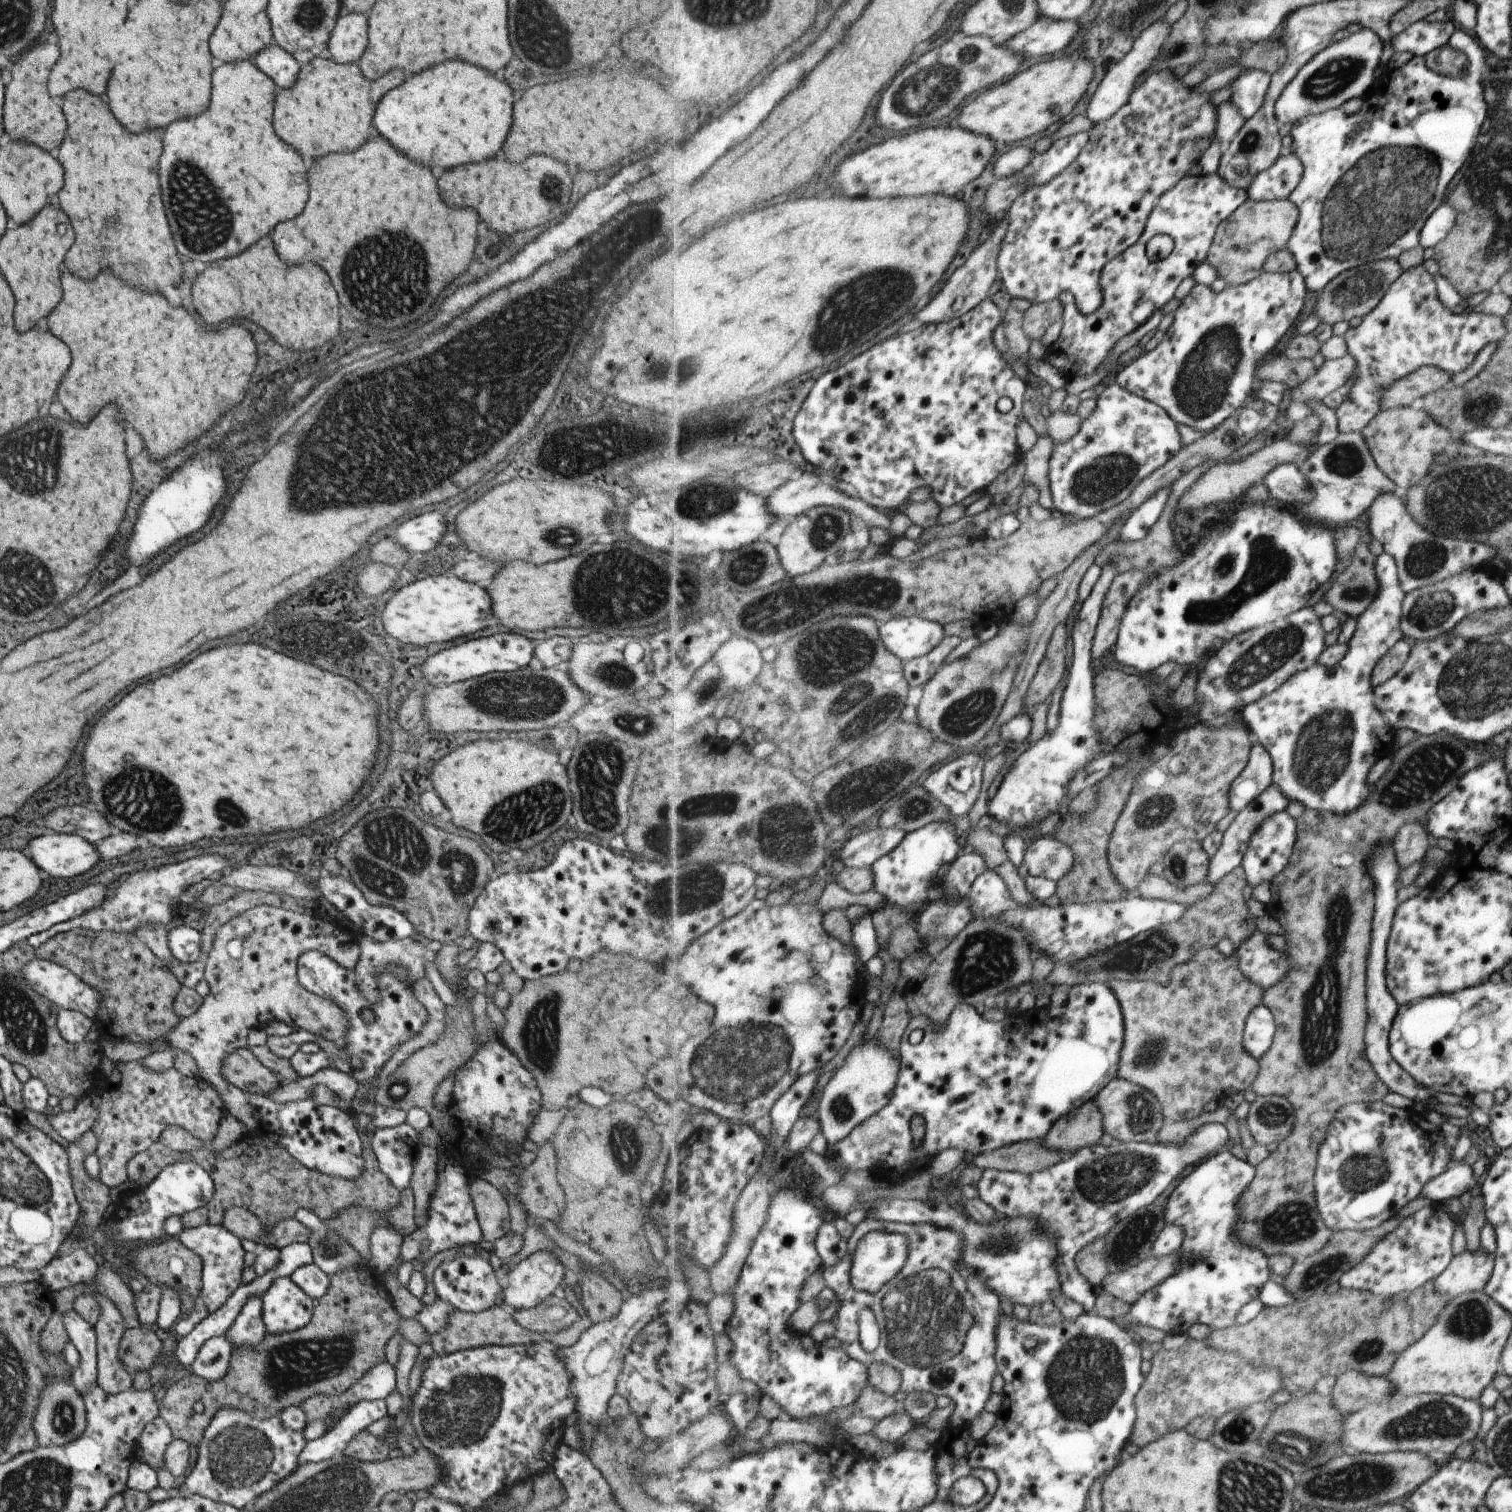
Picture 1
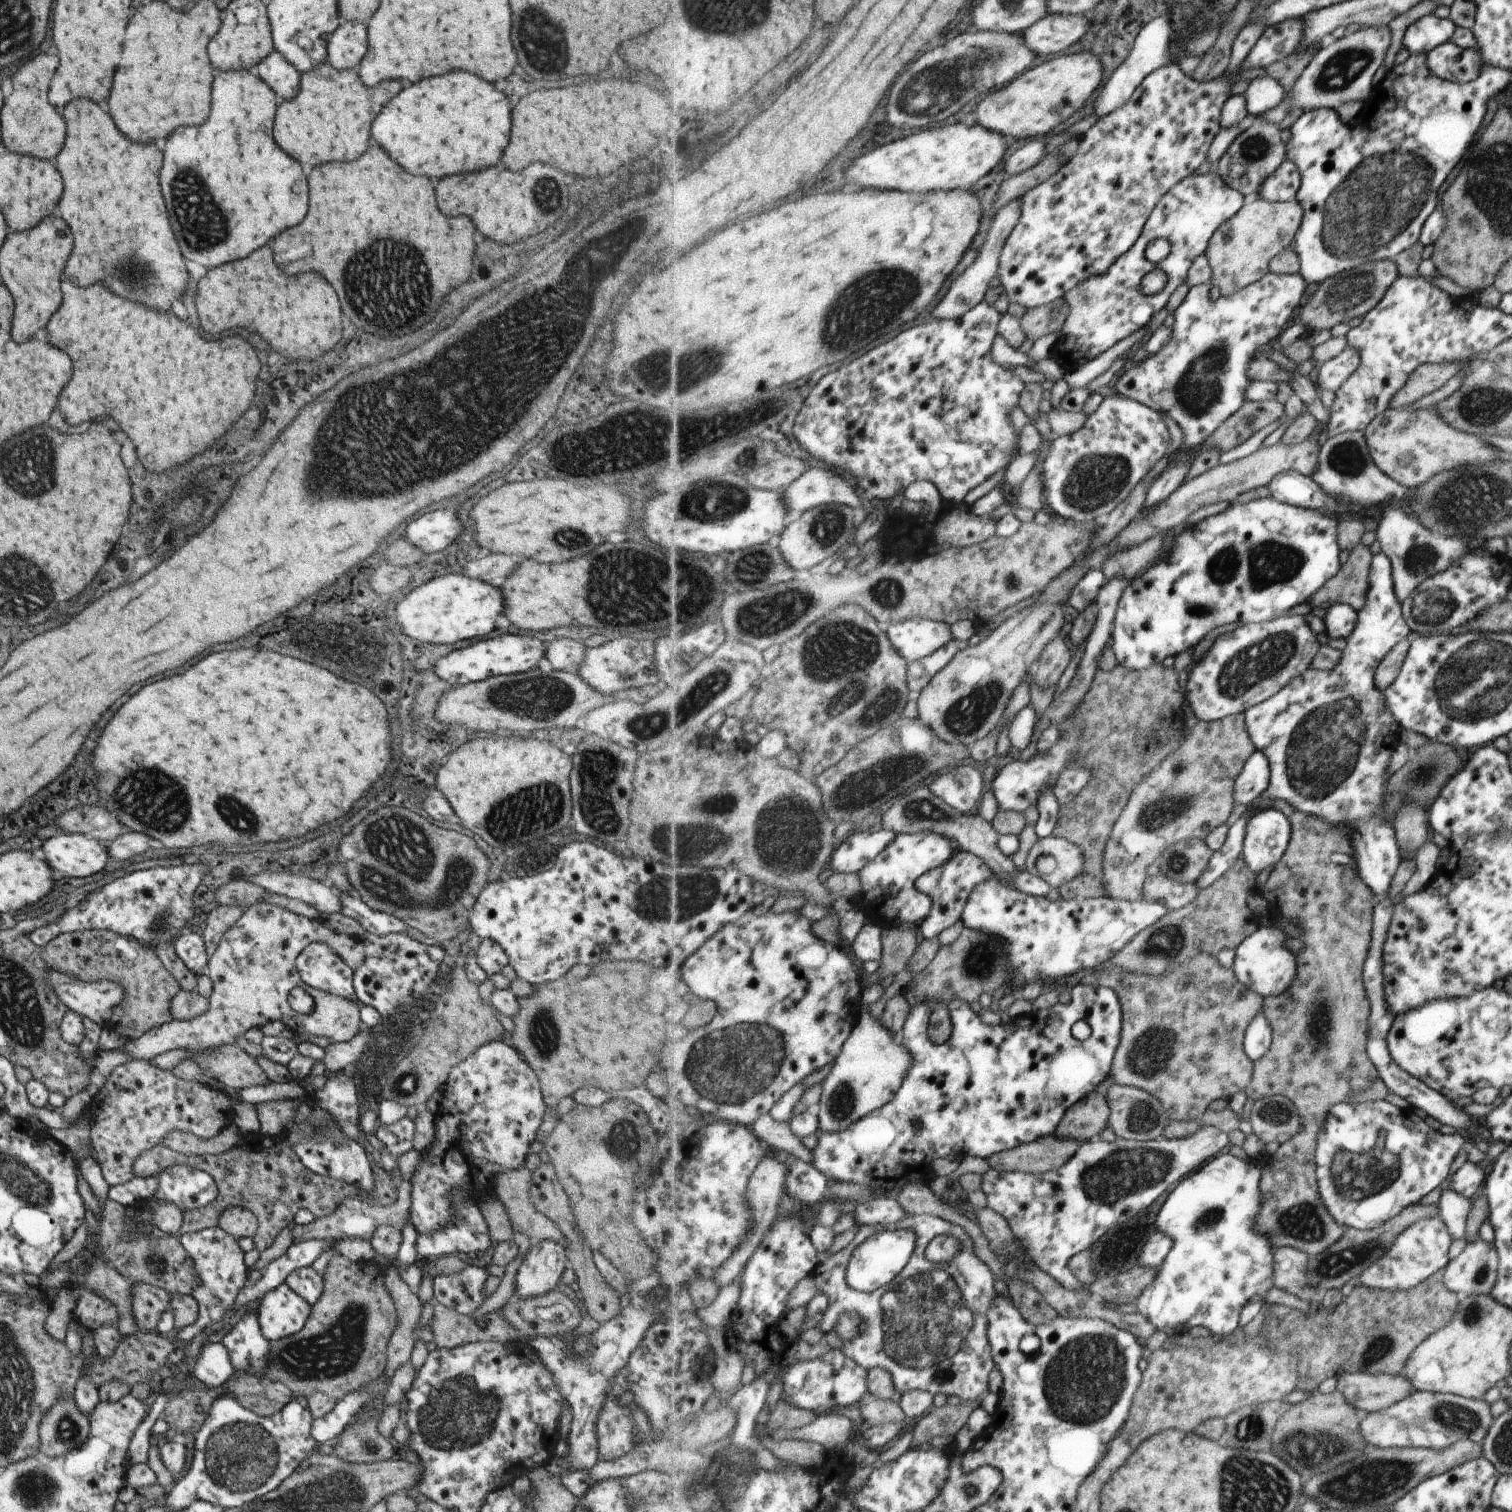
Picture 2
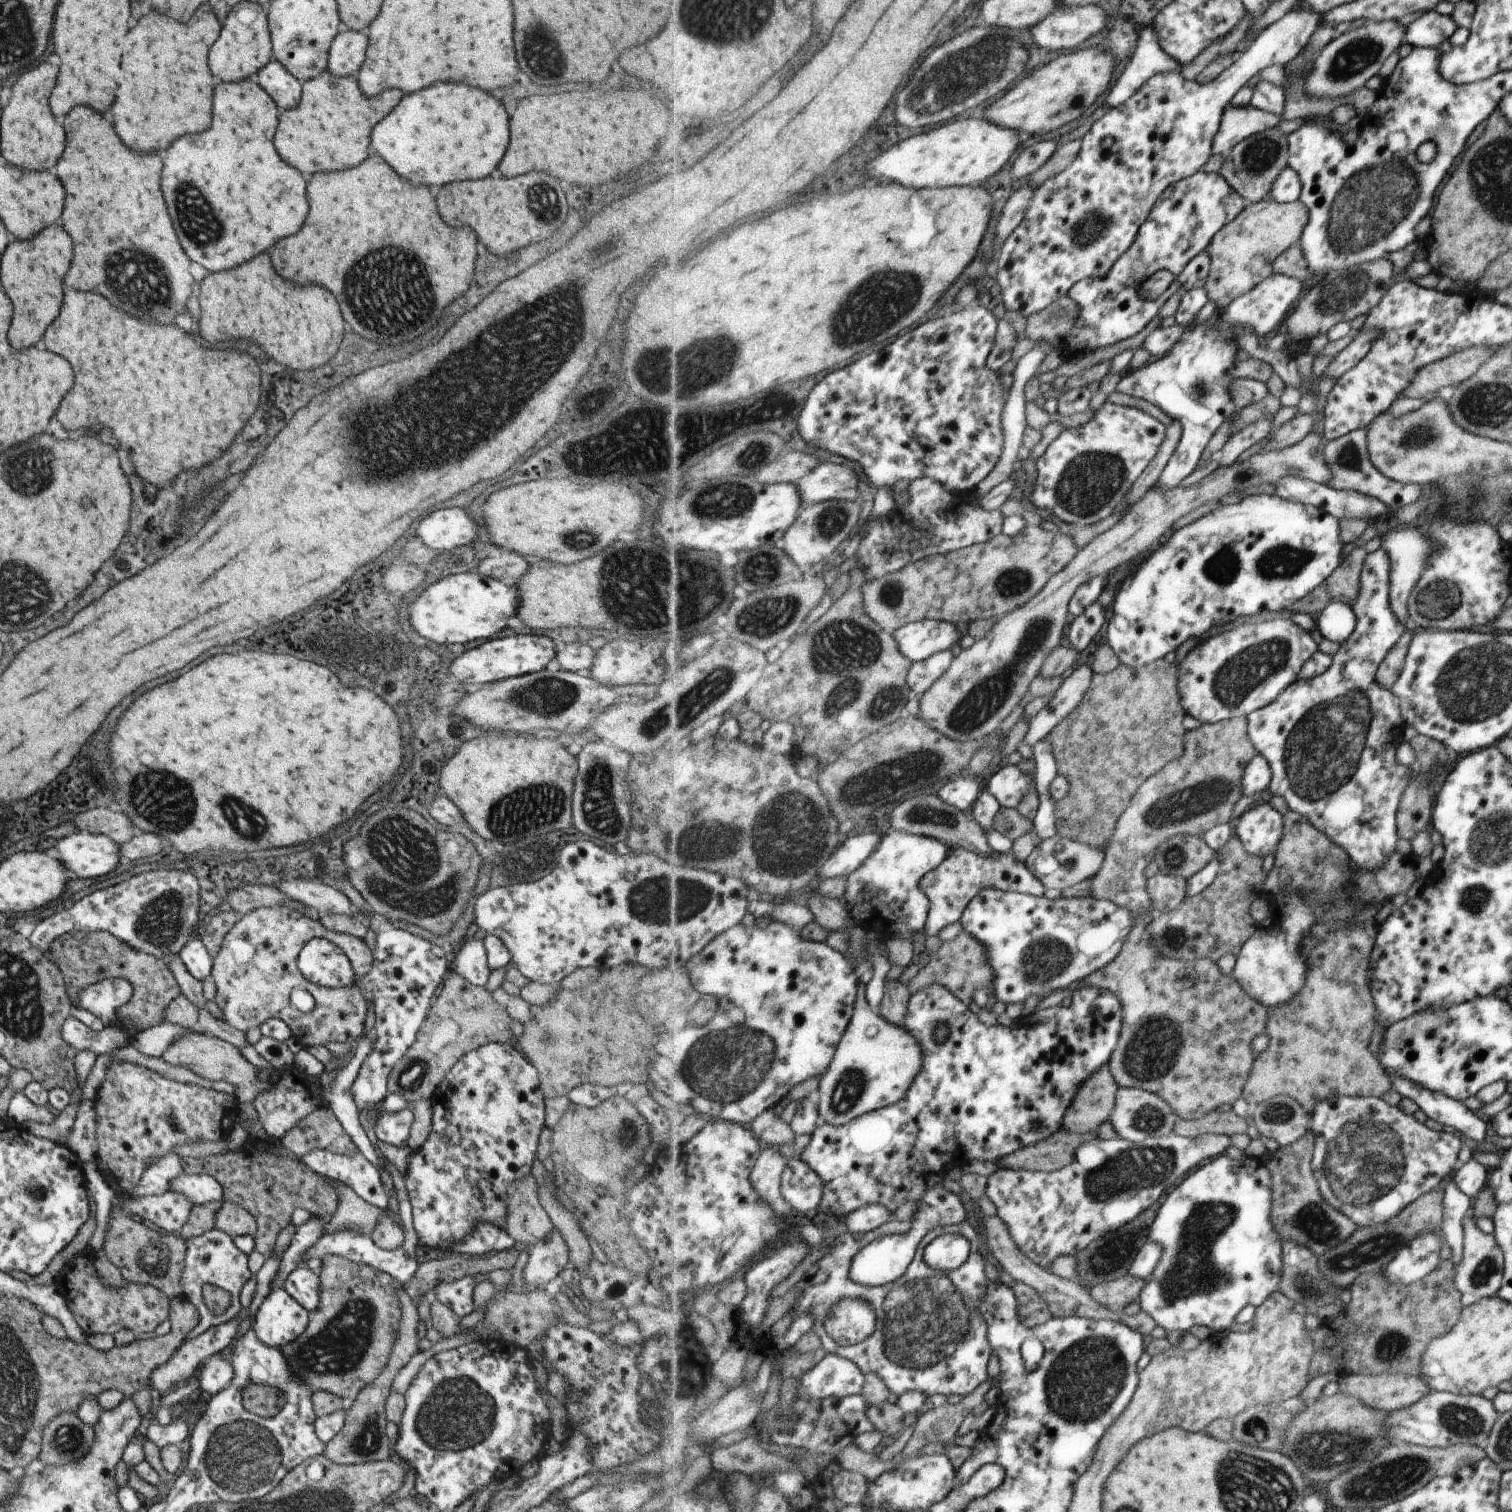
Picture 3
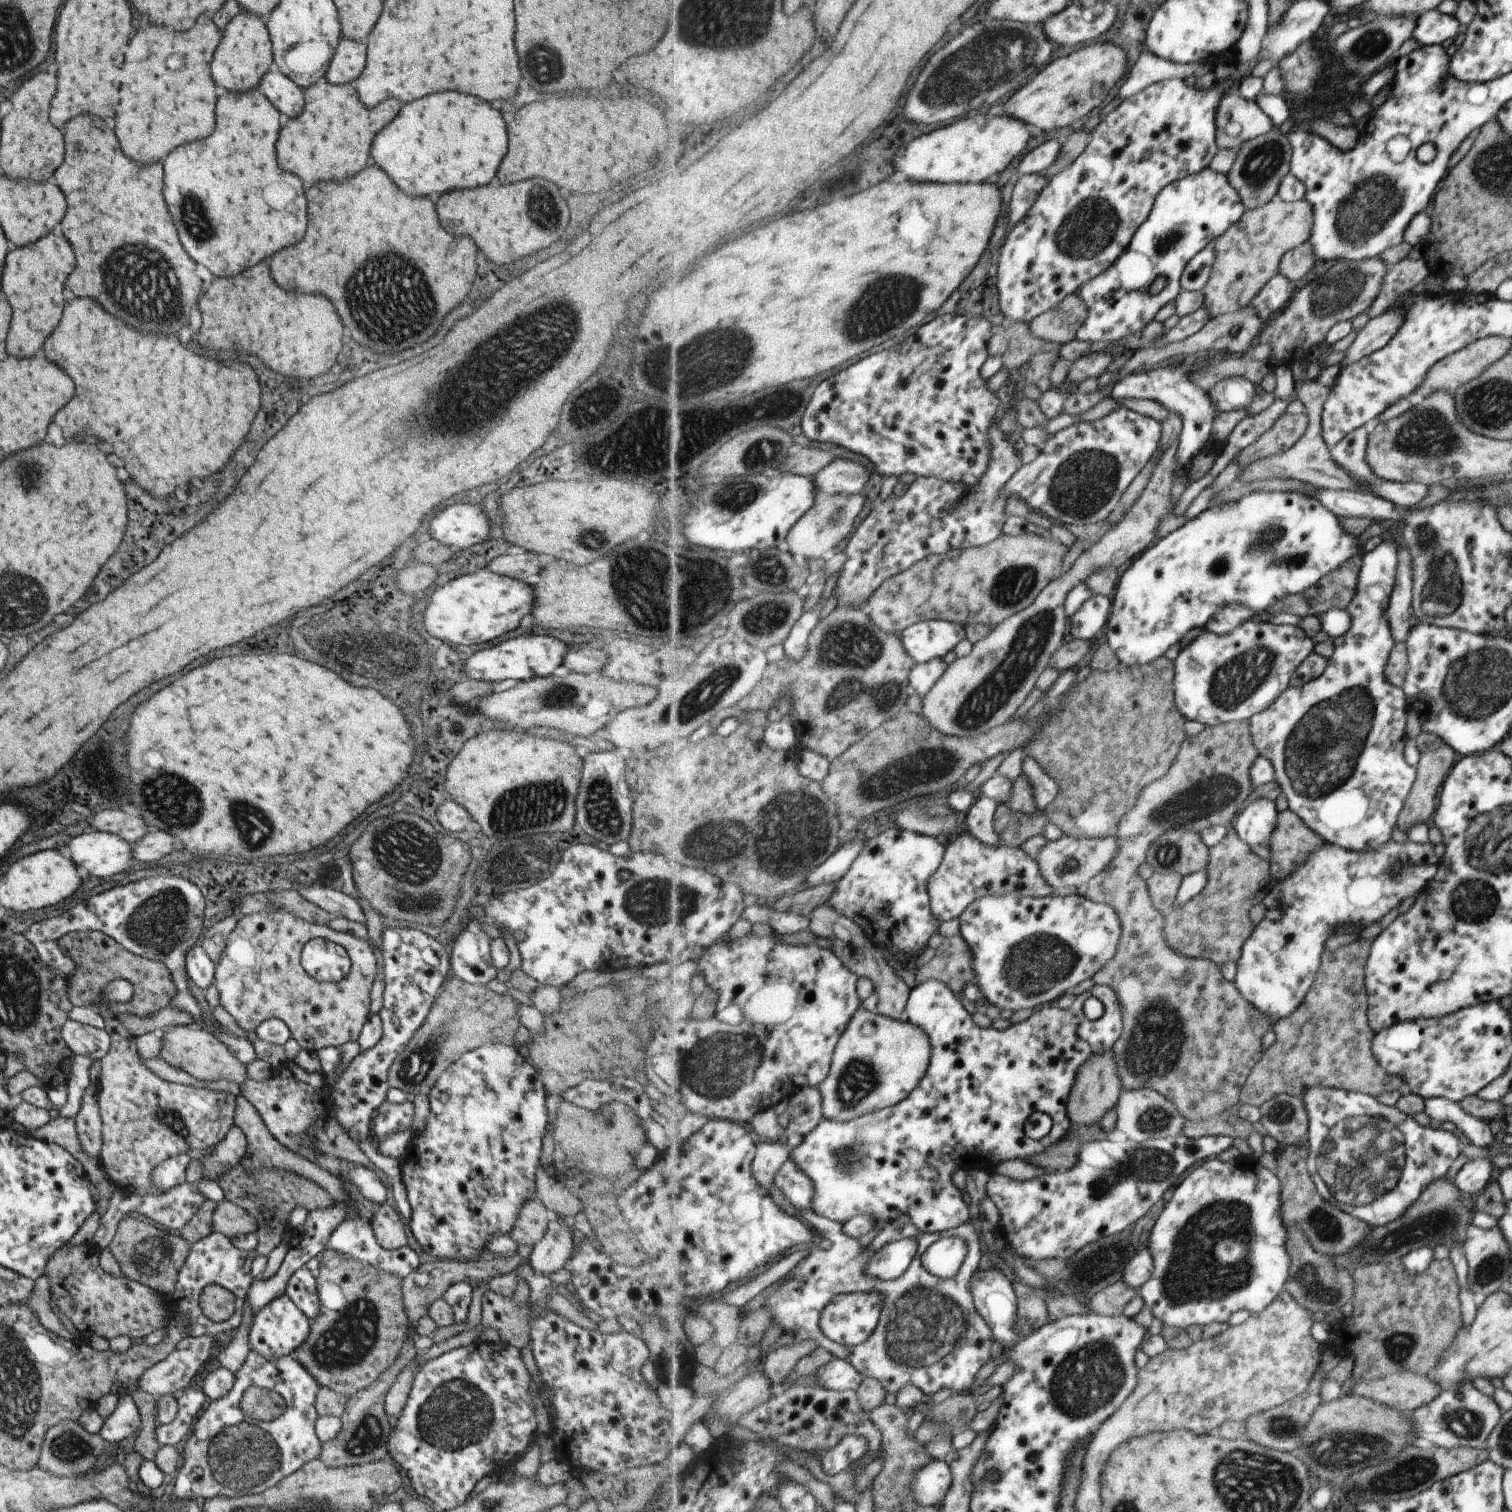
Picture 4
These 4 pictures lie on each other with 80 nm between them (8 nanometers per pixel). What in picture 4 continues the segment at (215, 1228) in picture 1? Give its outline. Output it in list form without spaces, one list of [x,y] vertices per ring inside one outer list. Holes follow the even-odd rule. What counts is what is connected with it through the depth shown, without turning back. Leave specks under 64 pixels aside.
[[[215,1232],[205,1235],[201,1240],[191,1244],[184,1263],[180,1266],[177,1273],[173,1290],[168,1295],[159,1294],[159,1298],[161,1298],[160,1307],[165,1312],[165,1326],[169,1326],[169,1323],[173,1320],[173,1314],[175,1314],[184,1317],[186,1334],[189,1337],[200,1337],[203,1335],[215,1337],[235,1330],[239,1326],[239,1322],[241,1322],[241,1312],[243,1312],[247,1289],[254,1279],[251,1277],[250,1266],[251,1260],[256,1255],[255,1250],[239,1250],[229,1242],[226,1236]],[[207,1284],[219,1284],[219,1286],[227,1288],[235,1296],[235,1314],[229,1320],[221,1322],[221,1324],[207,1320],[199,1308],[199,1293]]]

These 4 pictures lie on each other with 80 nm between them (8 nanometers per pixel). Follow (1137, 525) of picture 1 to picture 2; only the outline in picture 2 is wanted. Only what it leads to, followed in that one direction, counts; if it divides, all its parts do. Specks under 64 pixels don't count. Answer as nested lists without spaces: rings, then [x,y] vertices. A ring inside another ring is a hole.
[[[1273,272],[1239,292],[1229,296],[1221,295],[1215,301],[1211,301],[1209,284],[1194,286],[1173,313],[1175,321],[1168,344],[1138,365],[1132,366],[1127,372],[1123,372],[1116,383],[1116,390],[1146,406],[1163,411],[1179,424],[1184,433],[1183,444],[1179,450],[1181,456],[1177,458],[1177,464],[1167,468],[1151,486],[1139,516],[1153,512],[1161,502],[1167,502],[1171,495],[1180,489],[1193,466],[1191,450],[1197,452],[1203,442],[1208,442],[1208,439],[1247,402],[1249,386],[1252,385],[1252,379],[1247,374],[1251,362],[1256,360],[1265,348],[1274,346],[1280,334],[1289,328],[1291,320],[1295,320],[1293,316],[1295,312],[1299,312],[1297,308],[1303,302],[1305,288],[1307,281],[1303,275]]]

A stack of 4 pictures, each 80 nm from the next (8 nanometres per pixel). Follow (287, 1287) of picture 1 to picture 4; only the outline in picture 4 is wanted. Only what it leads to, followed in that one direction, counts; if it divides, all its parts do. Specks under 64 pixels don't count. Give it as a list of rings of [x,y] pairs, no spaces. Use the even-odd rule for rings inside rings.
[[[283,1294],[270,1300],[259,1309],[257,1314],[254,1314],[247,1337],[248,1348],[266,1359],[270,1356],[277,1356],[277,1358],[291,1356],[306,1339],[309,1330],[308,1318],[287,1298],[287,1295]]]

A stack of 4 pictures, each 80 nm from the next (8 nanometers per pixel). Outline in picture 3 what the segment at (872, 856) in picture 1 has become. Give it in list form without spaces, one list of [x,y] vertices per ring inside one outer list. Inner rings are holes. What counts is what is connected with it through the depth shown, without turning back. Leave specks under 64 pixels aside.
[[[869,832],[846,839],[819,870],[818,876],[822,879],[821,882],[830,878],[847,878],[854,873],[876,850],[883,837],[883,834]]]

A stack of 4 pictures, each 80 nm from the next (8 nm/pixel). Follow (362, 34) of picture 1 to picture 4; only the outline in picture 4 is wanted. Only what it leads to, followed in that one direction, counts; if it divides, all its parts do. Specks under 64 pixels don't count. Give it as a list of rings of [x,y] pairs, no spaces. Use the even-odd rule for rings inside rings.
[[[340,38],[323,77],[332,85],[353,84],[363,70],[365,57],[364,42]]]

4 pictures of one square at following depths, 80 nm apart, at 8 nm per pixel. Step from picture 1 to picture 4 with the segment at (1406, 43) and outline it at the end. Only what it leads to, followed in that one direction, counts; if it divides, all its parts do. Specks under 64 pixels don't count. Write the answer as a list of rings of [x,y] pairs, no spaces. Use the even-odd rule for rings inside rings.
[[[1431,9],[1416,16],[1413,38],[1421,45],[1441,45],[1444,40],[1454,40],[1463,30],[1453,15]]]

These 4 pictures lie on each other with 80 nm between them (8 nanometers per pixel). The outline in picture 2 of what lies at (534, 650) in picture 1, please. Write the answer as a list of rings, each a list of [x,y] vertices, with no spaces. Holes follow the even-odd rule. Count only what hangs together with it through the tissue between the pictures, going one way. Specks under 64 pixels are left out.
[[[557,639],[543,642],[544,656],[555,671],[576,671],[585,656],[585,646],[575,640]]]

